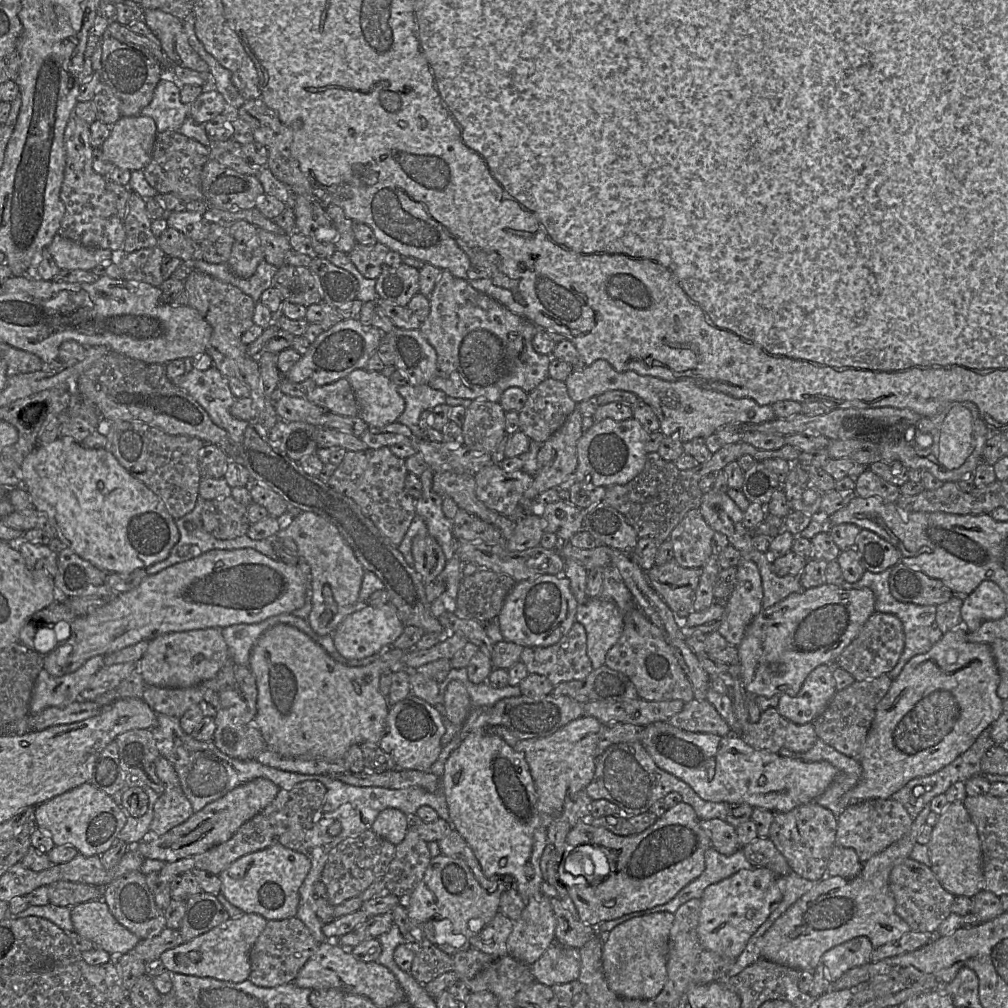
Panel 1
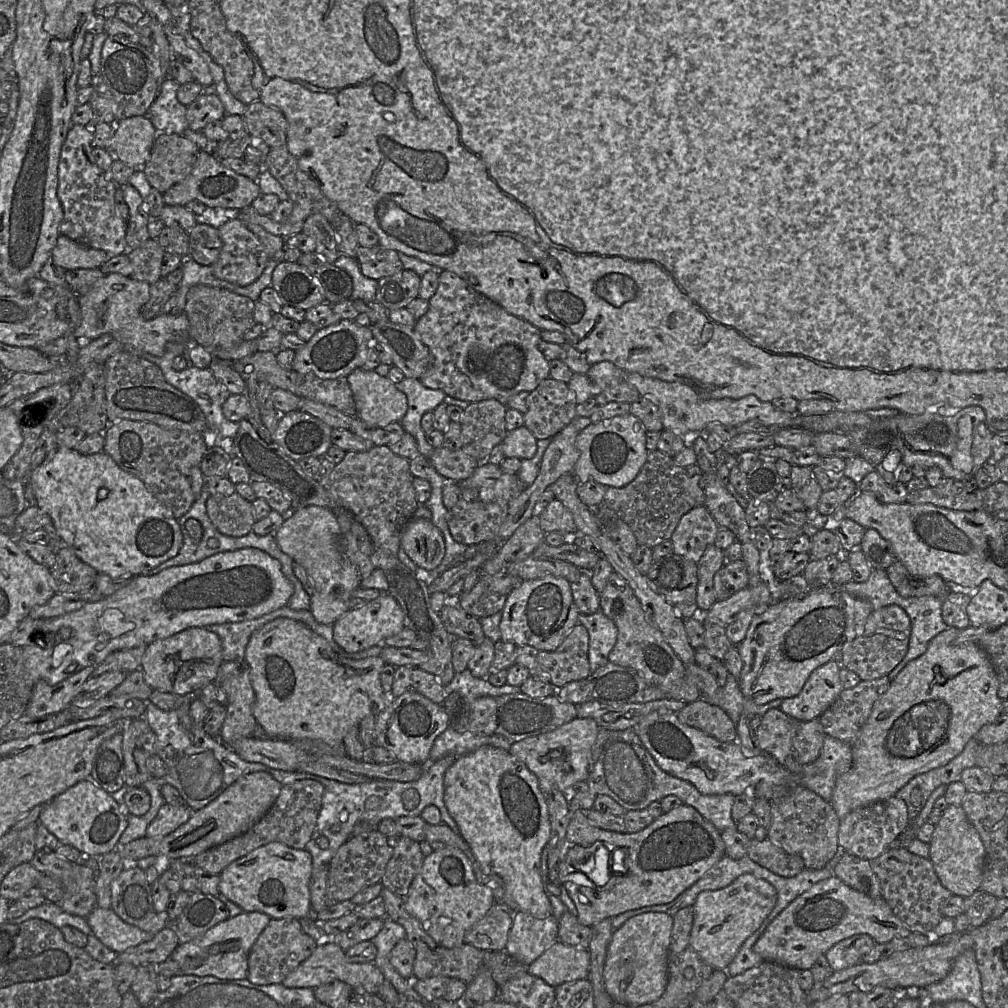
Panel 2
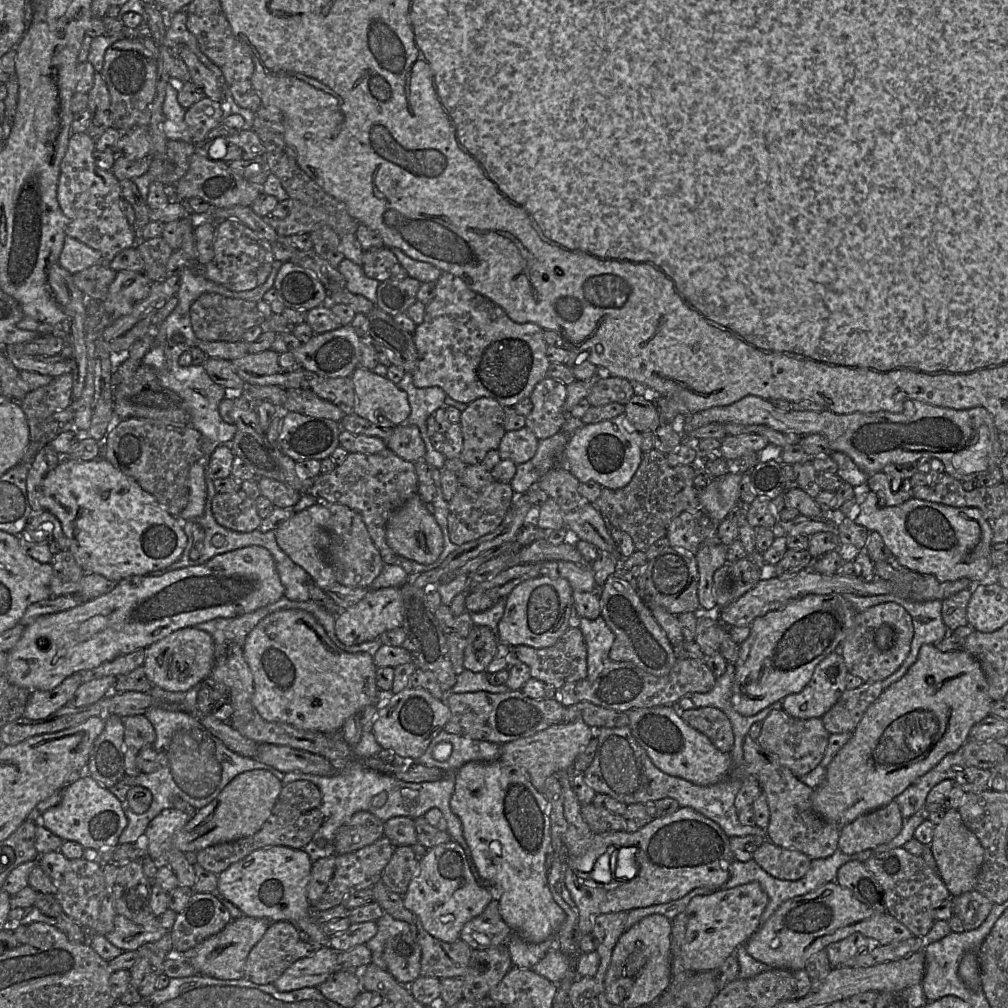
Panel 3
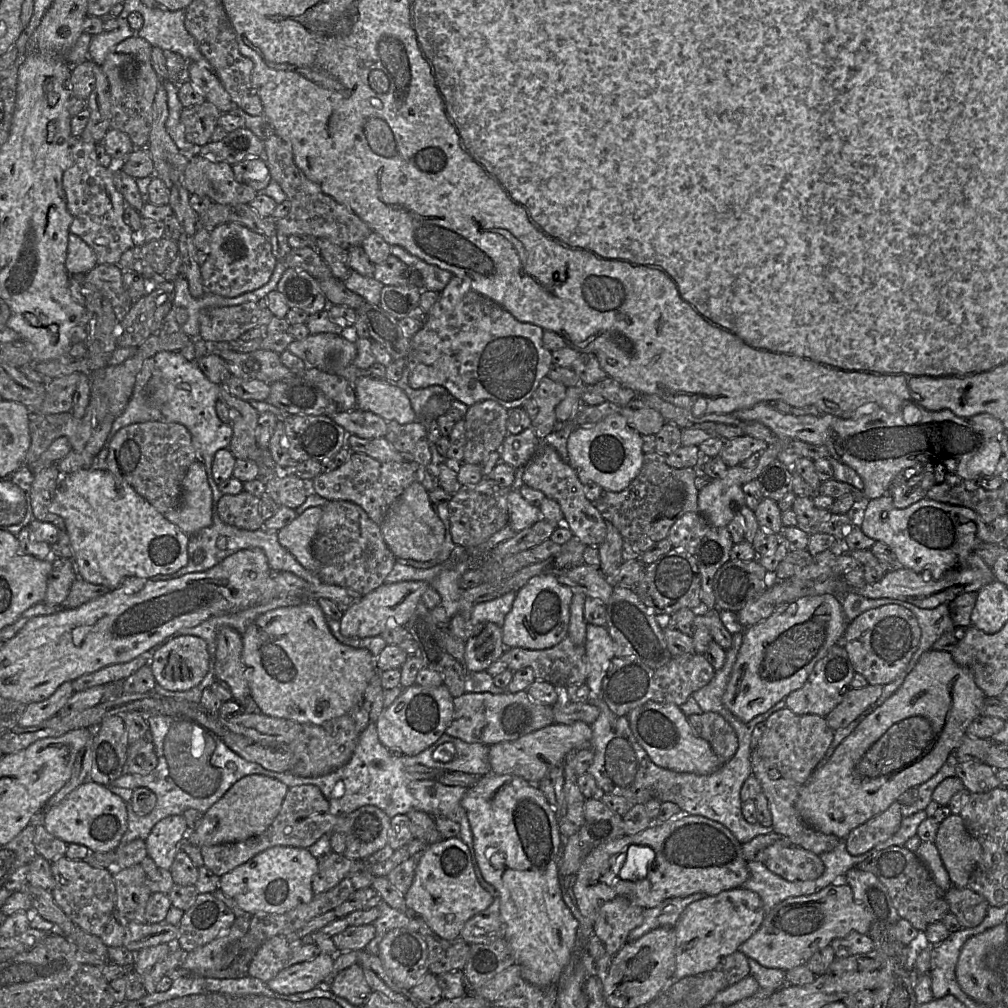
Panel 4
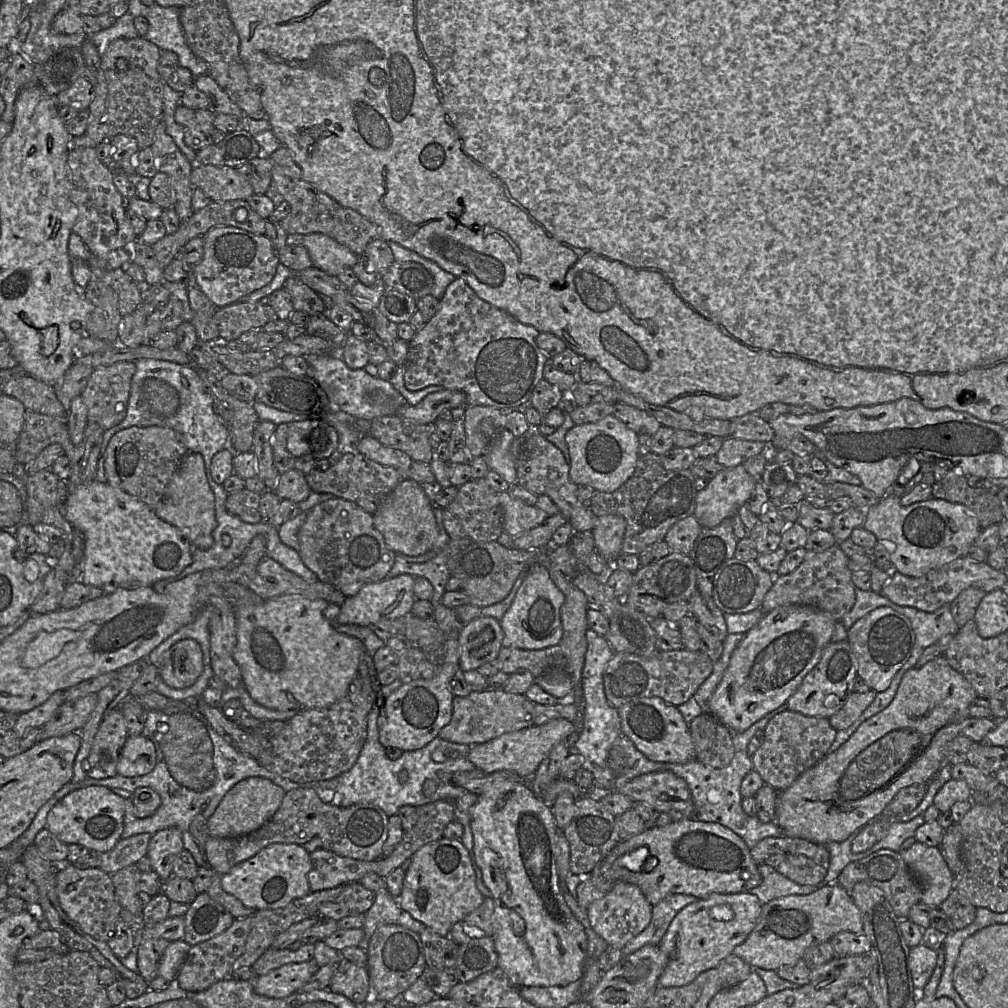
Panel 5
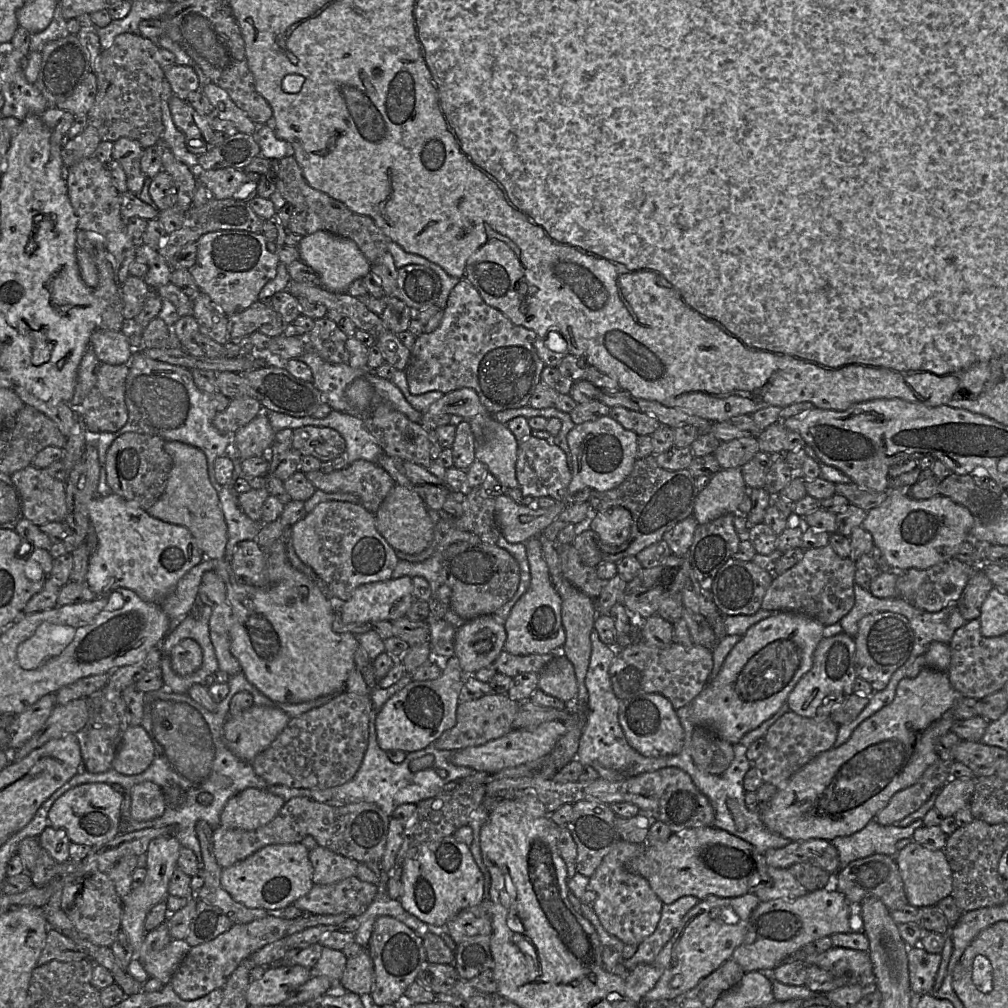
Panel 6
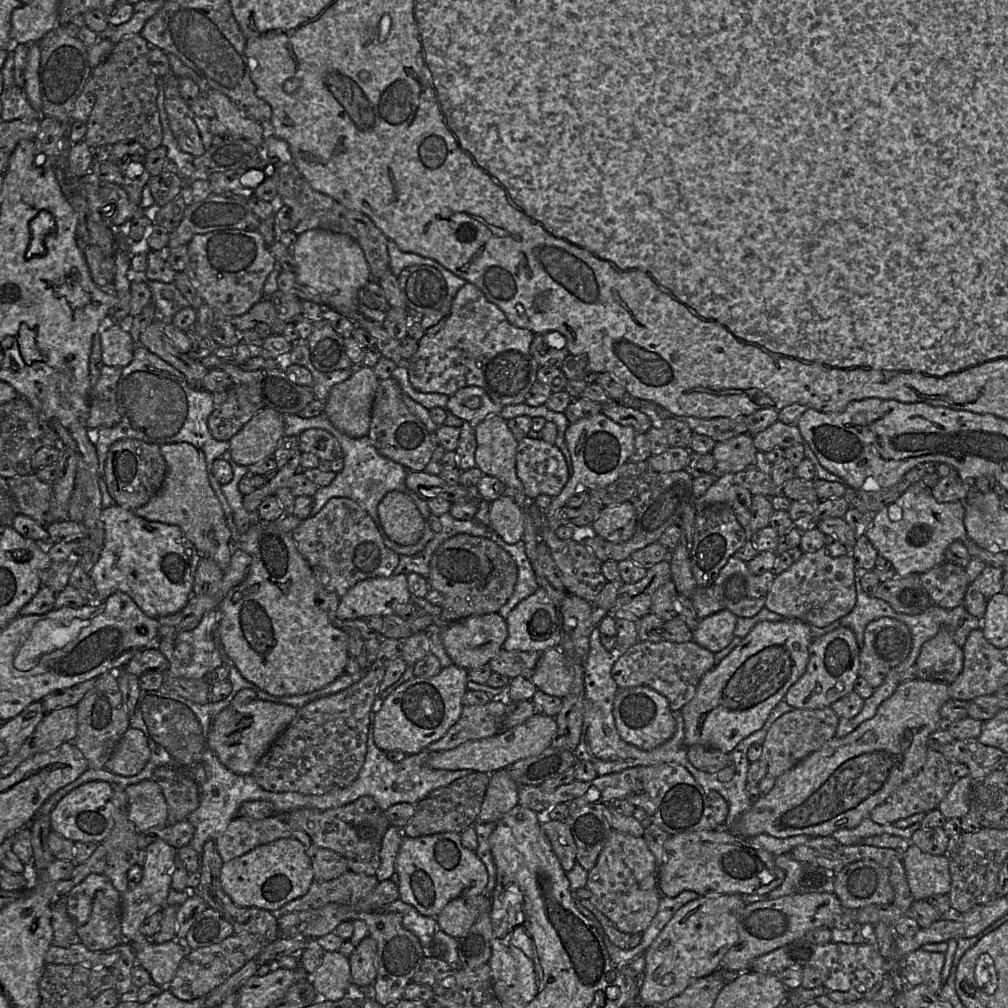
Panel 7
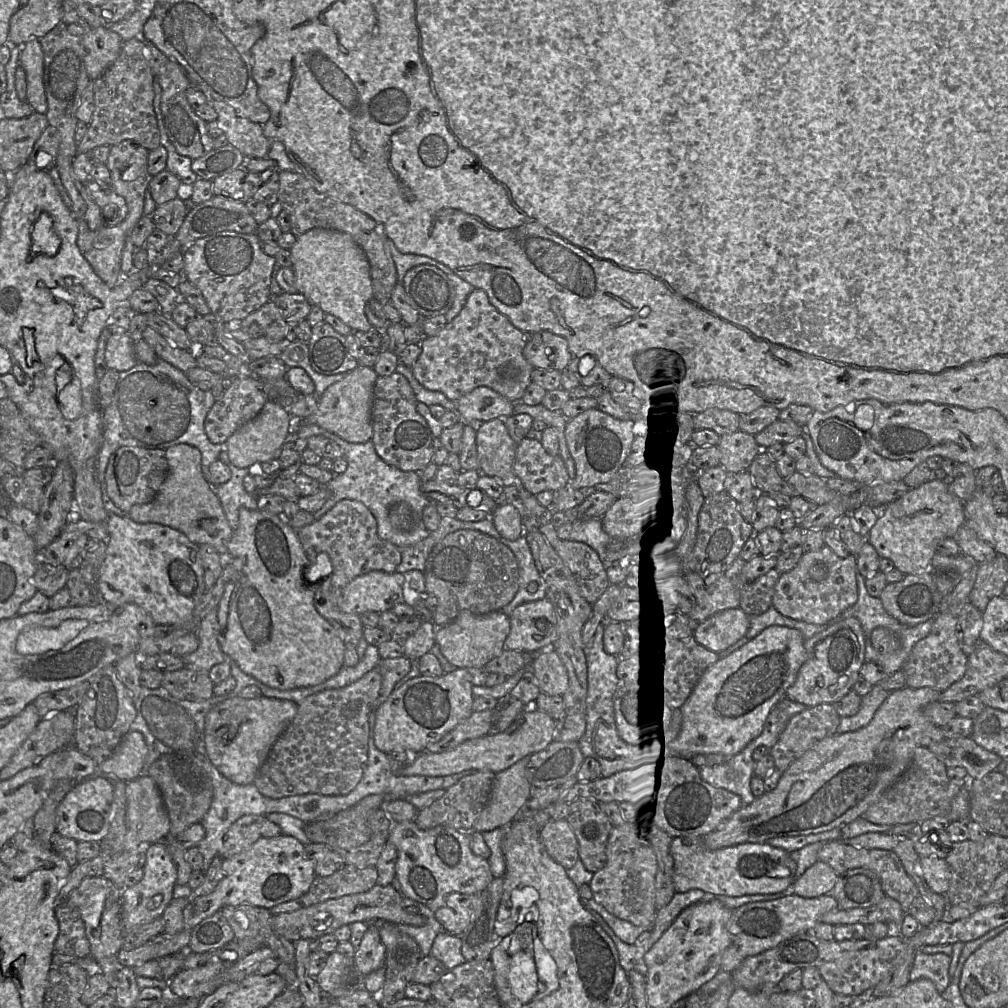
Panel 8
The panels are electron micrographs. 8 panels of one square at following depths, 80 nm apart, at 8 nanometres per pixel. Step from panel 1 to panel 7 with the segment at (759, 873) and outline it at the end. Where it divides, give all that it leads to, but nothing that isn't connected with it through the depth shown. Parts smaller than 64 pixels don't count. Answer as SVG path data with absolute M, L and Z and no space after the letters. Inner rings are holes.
M708 894L681 907L666 924L645 953L645 967L638 989L638 1003L663 1005L685 991L697 979L716 971L724 955L738 941L739 916L746 906L744 895Z

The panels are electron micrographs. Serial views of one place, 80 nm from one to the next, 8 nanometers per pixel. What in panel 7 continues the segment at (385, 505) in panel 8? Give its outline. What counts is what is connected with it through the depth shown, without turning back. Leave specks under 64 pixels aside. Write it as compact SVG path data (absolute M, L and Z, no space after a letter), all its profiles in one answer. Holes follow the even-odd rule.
M322 413L313 418L303 418L297 414L283 415L284 421L284 434L288 436L297 436L311 428L323 429L332 434L340 443L342 449L342 456L344 459L344 467L342 471L336 474L334 480L324 487L319 487L313 498L313 505L310 512L310 516L316 515L325 504L334 497L350 498L351 500L358 503L366 512L371 516L373 521L376 523L380 532L384 544L391 550L393 550L398 555L413 556L421 552L426 544L434 537L435 532L430 528L428 520L432 511L428 505L428 502L420 497L416 492L410 490L406 485L406 476L408 470L401 464L380 455L369 436L364 436L361 438L352 438L341 431L339 431L328 419L328 417ZM391 491L399 491L407 494L415 503L419 509L421 515L427 521L424 528L424 533L420 540L414 545L404 546L397 544L389 539L389 537L383 531L379 516L378 516L378 505L384 496Z

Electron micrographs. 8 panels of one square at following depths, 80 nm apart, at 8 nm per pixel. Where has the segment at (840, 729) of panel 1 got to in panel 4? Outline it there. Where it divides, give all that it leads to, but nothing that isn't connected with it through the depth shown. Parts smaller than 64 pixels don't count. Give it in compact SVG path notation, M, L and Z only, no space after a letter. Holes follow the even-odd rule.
M871 684L860 689L850 688L841 702L825 717L828 726L833 731L847 727L878 700L882 690L883 686Z

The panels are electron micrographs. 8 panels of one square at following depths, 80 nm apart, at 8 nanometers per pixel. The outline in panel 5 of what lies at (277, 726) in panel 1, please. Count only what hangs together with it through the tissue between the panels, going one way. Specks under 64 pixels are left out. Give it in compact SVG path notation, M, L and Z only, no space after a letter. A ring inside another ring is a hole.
M291 594L261 600L230 601L234 606L237 627L237 644L234 649L233 658L241 670L244 687L258 704L272 710L294 710L297 711L297 713L300 713L306 710L328 707L335 702L347 697L351 682L358 676L360 658L363 656L366 650L363 643L359 639L339 633L330 625L324 614L326 607L329 605L326 600L310 600L301 595Z

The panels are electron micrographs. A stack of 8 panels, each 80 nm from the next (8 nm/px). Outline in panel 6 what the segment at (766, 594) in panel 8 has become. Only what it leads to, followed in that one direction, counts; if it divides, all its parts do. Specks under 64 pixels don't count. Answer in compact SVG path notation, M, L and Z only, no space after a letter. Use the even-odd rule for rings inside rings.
M730 558L717 572L710 593L723 616L753 615L761 608L764 595L773 578L773 573L760 568L753 561Z

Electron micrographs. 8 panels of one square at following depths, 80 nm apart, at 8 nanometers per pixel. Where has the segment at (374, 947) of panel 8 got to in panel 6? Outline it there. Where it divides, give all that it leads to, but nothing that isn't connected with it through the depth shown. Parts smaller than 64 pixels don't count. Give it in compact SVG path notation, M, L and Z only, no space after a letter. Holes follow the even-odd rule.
M367 948L347 959L339 986L360 997L371 994L374 986L374 965Z

